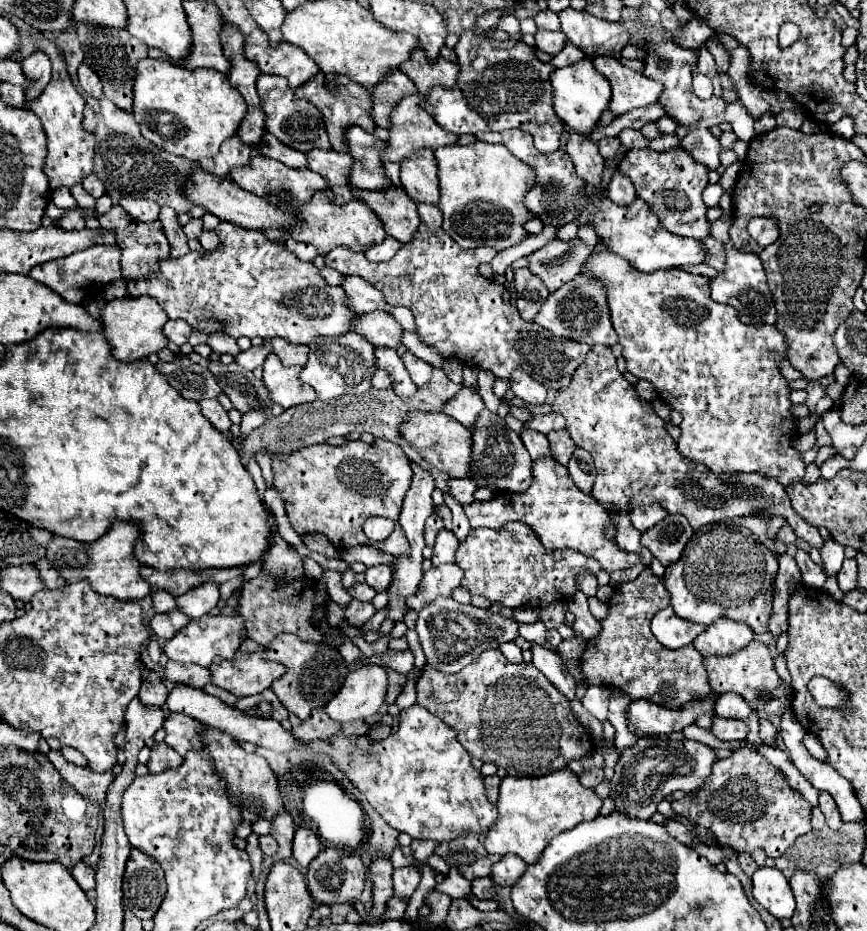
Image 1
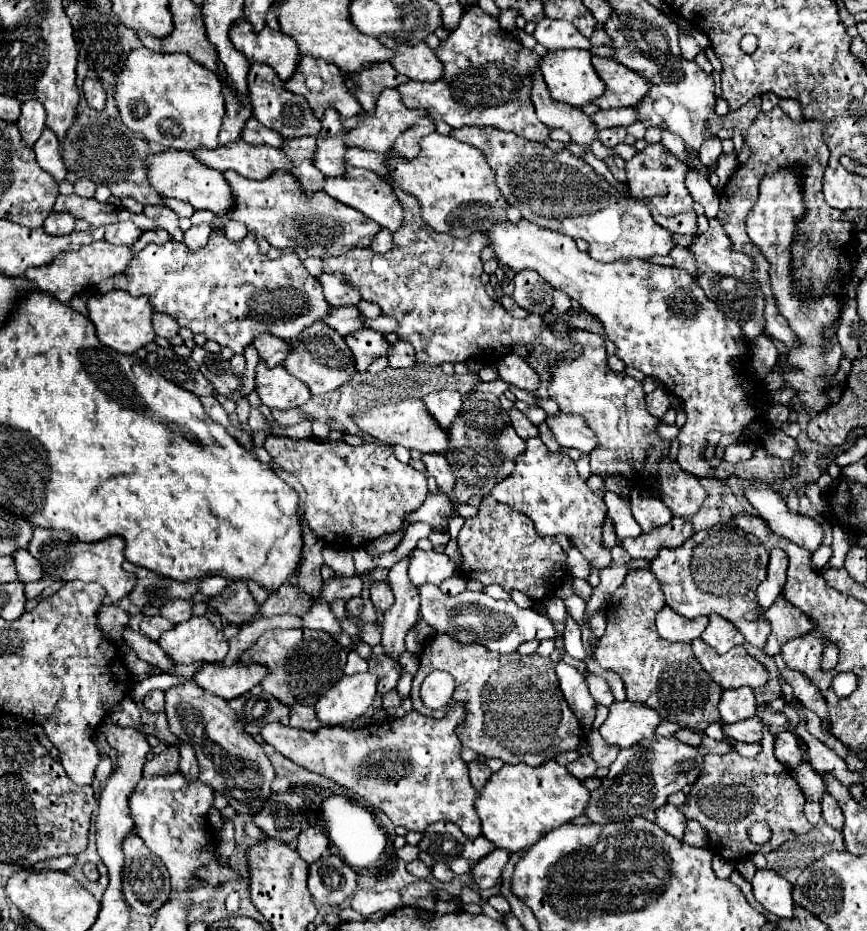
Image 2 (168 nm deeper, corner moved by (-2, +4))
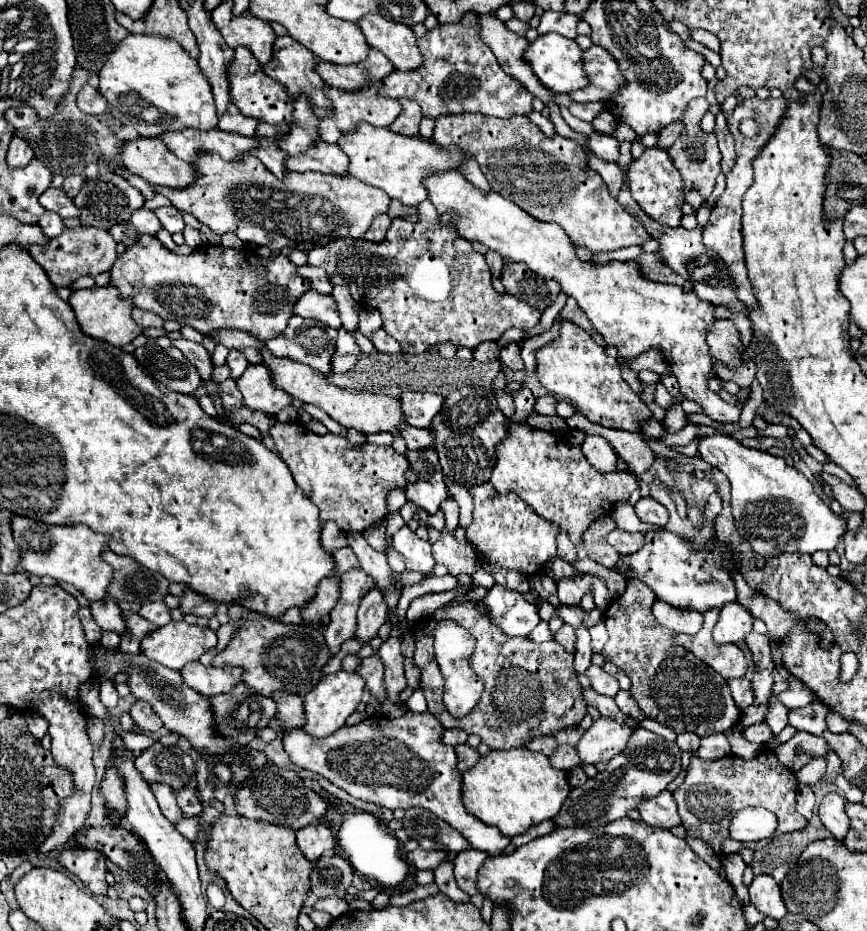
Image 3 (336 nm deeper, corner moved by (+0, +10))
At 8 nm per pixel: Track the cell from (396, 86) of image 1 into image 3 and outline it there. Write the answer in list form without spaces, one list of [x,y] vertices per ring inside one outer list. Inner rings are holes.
[[[371,48],[367,60],[363,60],[363,62],[347,64],[347,66],[331,64],[331,62],[319,62],[317,70],[319,70],[319,76],[329,86],[335,86],[343,92],[355,92],[355,90],[361,90],[365,86],[381,82],[395,68],[387,60],[387,56],[383,56],[379,50]]]

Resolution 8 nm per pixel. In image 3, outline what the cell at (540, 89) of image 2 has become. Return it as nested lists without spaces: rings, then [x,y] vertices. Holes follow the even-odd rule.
[[[491,14],[479,16],[479,22],[481,22],[481,38],[485,38],[485,44],[493,50],[493,54],[497,54],[501,68],[509,76],[517,78],[543,104],[553,102],[553,92],[539,82],[539,78],[531,70],[531,64],[525,60],[525,52],[529,48],[527,38],[519,38],[517,34],[509,32],[505,24],[493,18]]]

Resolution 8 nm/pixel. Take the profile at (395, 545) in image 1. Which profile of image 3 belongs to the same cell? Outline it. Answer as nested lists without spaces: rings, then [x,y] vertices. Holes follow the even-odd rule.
[[[297,422],[273,424],[269,434],[275,440],[279,456],[289,466],[297,486],[319,508],[321,526],[333,520],[345,534],[365,532],[389,514],[387,494],[393,490],[407,490],[405,472],[409,462],[391,446],[351,446],[347,438],[339,438],[335,434],[317,436]]]

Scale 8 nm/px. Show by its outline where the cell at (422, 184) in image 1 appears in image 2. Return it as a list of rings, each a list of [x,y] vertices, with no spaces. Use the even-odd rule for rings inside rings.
[[[423,118],[419,120],[419,124],[413,124],[407,132],[403,132],[403,136],[399,136],[399,140],[395,140],[395,150],[403,156],[403,158],[409,158],[413,160],[415,156],[419,156],[419,140],[427,134],[435,132],[435,126],[429,118]]]

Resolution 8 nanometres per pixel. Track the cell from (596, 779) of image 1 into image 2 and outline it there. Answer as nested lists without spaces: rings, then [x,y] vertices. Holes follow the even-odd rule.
[[[579,756],[579,760],[575,760],[575,762],[567,764],[567,770],[569,770],[575,778],[585,780],[585,778],[589,778],[589,776],[593,776],[593,774],[595,774],[597,764],[593,762],[593,758],[591,758],[591,756]]]

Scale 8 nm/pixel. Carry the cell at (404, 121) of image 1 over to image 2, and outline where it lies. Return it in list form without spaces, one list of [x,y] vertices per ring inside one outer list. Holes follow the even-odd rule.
[[[387,88],[377,98],[375,114],[363,114],[359,124],[349,130],[345,144],[349,148],[355,146],[361,150],[385,154],[393,148],[395,138],[413,126],[421,116],[427,114],[423,110],[409,110],[403,106],[399,92],[395,88]]]

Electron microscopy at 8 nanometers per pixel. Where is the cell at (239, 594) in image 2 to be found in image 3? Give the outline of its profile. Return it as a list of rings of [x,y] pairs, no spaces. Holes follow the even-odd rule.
[[[187,588],[183,598],[181,598],[181,612],[183,614],[195,614],[195,616],[205,616],[205,618],[213,618],[215,610],[217,610],[217,602],[197,594],[195,590]]]

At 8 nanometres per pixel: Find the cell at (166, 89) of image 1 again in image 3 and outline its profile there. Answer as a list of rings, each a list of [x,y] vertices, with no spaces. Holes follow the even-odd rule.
[[[129,34],[117,44],[117,50],[101,68],[99,92],[107,98],[113,118],[133,126],[145,138],[161,138],[165,132],[183,128],[217,128],[209,80],[203,76],[199,64],[171,38]]]

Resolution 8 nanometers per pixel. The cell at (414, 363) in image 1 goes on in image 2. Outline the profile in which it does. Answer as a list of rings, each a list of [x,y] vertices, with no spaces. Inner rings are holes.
[[[399,340],[397,344],[391,344],[391,356],[389,356],[389,366],[393,368],[407,368],[415,364],[415,352],[411,344]]]

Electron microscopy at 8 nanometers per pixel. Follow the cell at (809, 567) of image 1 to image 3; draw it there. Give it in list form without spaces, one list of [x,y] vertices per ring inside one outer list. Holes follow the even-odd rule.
[[[717,432],[713,436],[705,436],[699,444],[699,454],[701,458],[717,466],[731,482],[731,506],[733,506],[733,518],[739,534],[751,542],[753,550],[757,552],[757,566],[765,564],[765,558],[779,554],[779,552],[801,552],[801,554],[813,554],[817,550],[833,550],[839,542],[839,538],[845,532],[845,520],[817,496],[813,484],[797,472],[793,466],[787,466],[783,458],[773,456],[765,450],[755,450],[747,448],[735,438],[731,438],[725,432]]]

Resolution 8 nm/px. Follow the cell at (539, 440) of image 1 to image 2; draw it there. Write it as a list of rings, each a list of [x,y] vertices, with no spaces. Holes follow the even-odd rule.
[[[511,408],[509,410],[509,416],[511,416],[511,424],[513,424],[513,428],[515,428],[515,432],[521,436],[521,438],[535,438],[535,436],[539,436],[539,432],[537,432],[537,426],[535,424],[531,424],[517,408]]]

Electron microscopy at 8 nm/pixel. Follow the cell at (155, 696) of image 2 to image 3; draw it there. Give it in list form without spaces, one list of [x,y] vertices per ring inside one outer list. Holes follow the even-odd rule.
[[[135,700],[133,708],[131,708],[131,718],[135,720],[135,724],[141,728],[141,730],[149,730],[149,732],[155,732],[159,730],[163,724],[159,720],[159,716],[153,712],[151,704],[145,702],[145,700]]]

